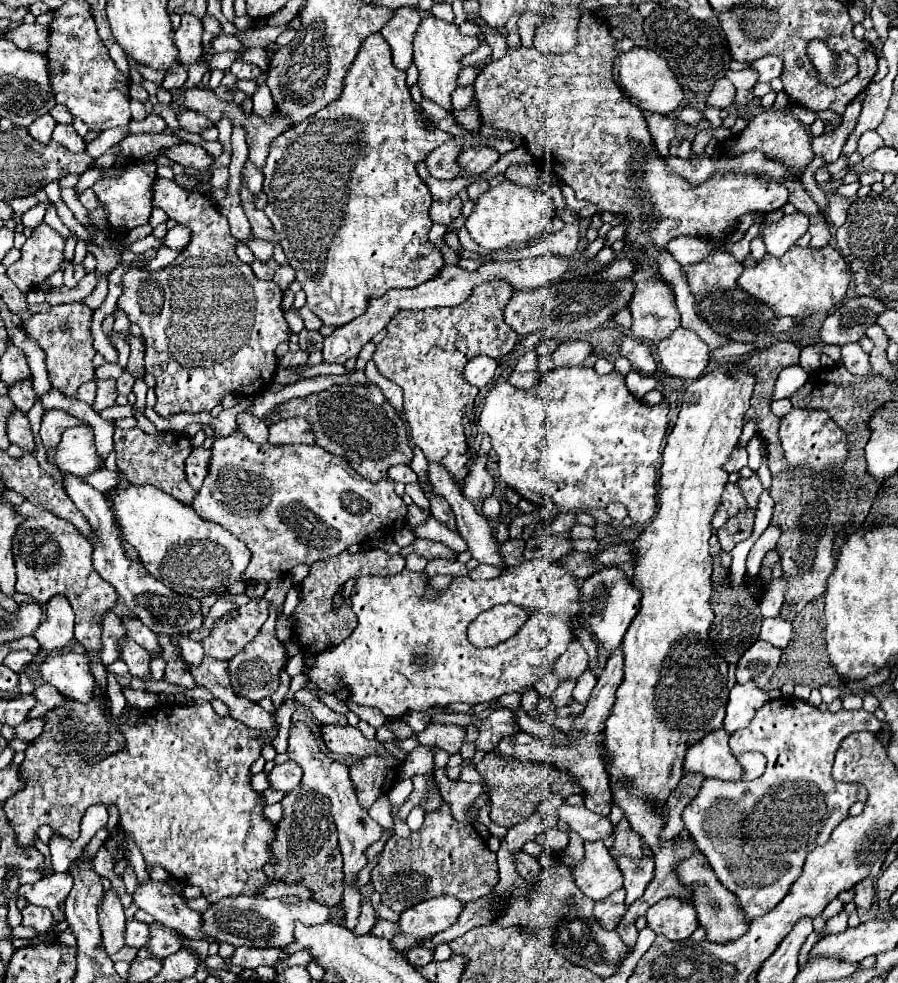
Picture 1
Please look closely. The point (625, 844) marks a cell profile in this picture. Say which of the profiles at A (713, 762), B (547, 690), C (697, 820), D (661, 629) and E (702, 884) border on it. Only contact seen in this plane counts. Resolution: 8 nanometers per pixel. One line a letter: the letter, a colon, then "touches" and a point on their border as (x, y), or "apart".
A: apart
B: apart
C: apart
D: touches (632, 828)
E: apart

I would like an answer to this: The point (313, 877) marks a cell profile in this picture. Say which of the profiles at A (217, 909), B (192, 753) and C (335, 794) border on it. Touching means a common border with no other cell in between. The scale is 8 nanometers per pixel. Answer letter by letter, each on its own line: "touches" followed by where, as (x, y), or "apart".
A: touches (322, 903)
B: touches (271, 855)
C: touches (340, 851)

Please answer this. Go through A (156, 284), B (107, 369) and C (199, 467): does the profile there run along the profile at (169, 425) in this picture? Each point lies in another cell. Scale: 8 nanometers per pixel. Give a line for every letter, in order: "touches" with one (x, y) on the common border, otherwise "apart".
A: touches (177, 413)
B: apart
C: apart

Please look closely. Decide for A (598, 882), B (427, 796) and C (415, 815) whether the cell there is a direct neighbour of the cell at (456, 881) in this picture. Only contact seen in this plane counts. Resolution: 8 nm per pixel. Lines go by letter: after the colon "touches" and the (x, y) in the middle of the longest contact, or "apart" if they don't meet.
A: apart
B: touches (435, 809)
C: touches (421, 825)

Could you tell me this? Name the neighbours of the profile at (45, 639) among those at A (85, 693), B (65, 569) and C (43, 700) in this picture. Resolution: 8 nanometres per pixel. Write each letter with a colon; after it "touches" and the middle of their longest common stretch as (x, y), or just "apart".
A: touches (47, 654)
B: touches (70, 607)
C: apart

